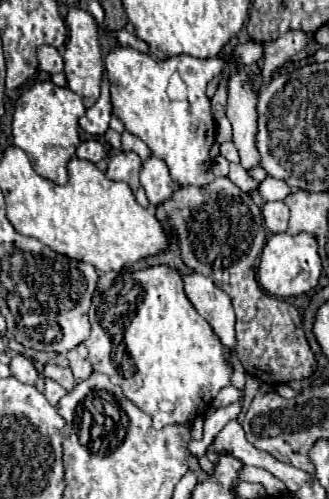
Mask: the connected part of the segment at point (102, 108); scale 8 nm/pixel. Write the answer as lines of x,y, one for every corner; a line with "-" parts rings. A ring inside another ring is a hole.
103,78
99,100
85,112
85,118
81,118
79,124
81,124
81,128
83,128
87,134
101,136
101,134
105,134
105,130
109,128
109,120
111,120
109,82
107,82
107,78

